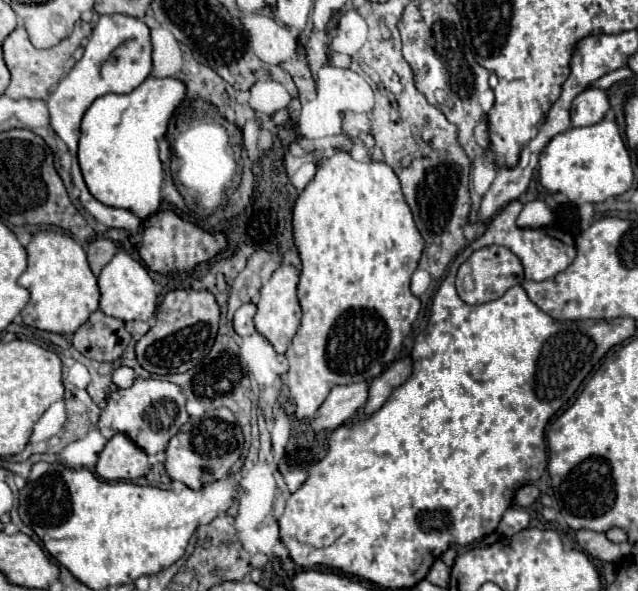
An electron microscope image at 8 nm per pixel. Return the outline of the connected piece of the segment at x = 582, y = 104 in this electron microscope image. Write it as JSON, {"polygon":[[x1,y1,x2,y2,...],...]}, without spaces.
{"polygon":[[585,89,571,105,571,125,585,127,601,121,609,111,607,93,601,89]]}

